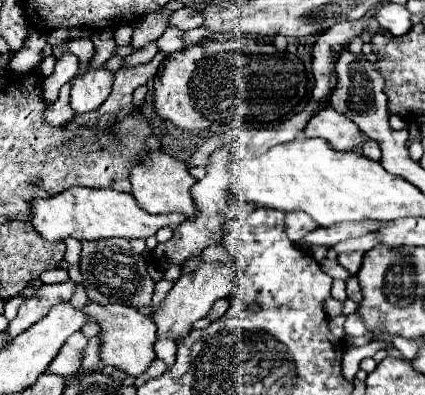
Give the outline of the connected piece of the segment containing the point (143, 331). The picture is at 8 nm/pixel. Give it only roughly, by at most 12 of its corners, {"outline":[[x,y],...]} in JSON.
{"outline":[[88,302],[100,358],[140,376],[156,358],[156,326],[132,306]]}

